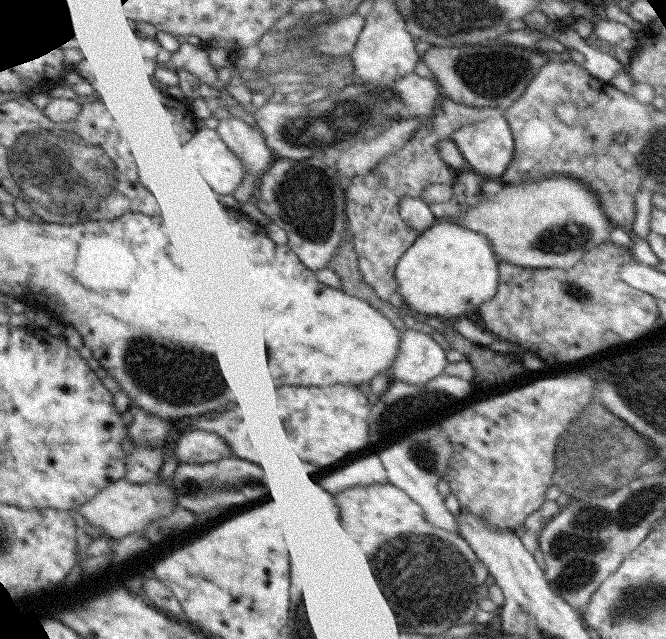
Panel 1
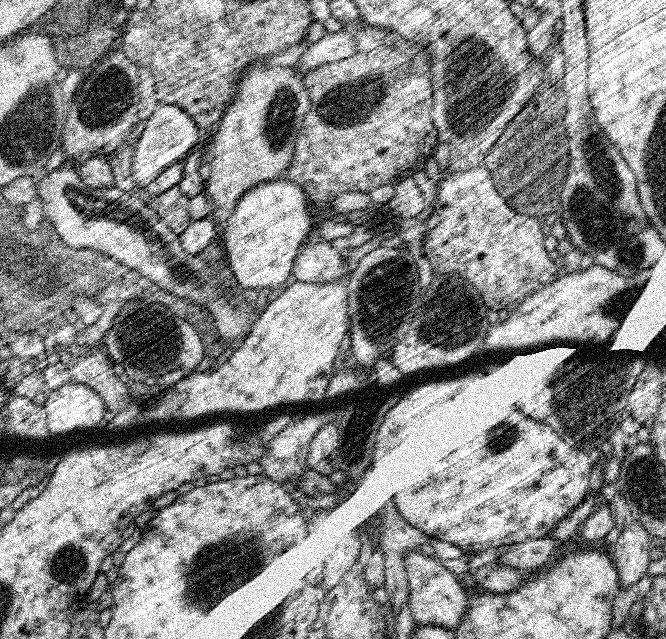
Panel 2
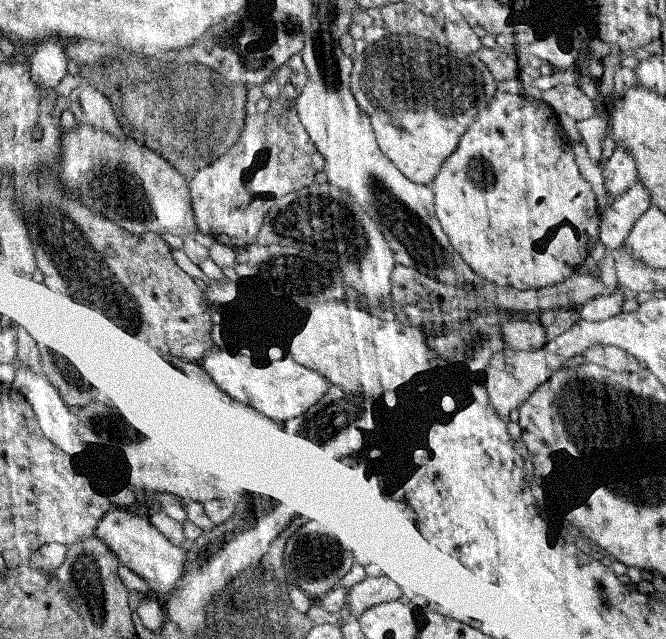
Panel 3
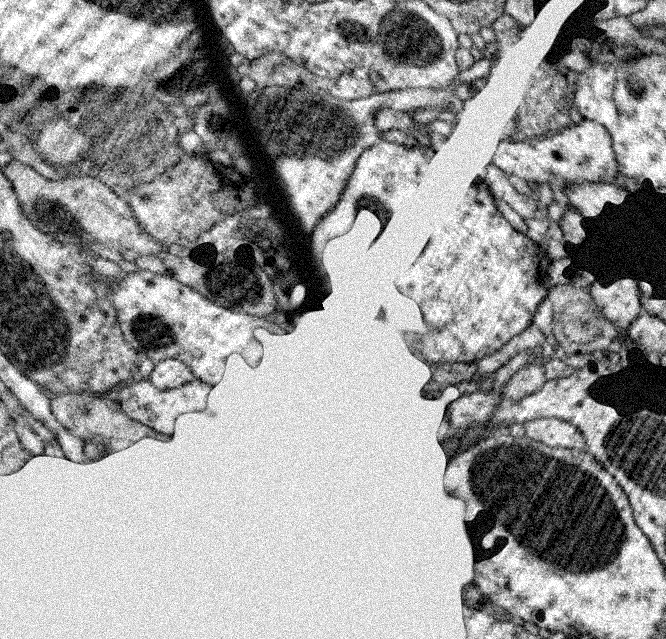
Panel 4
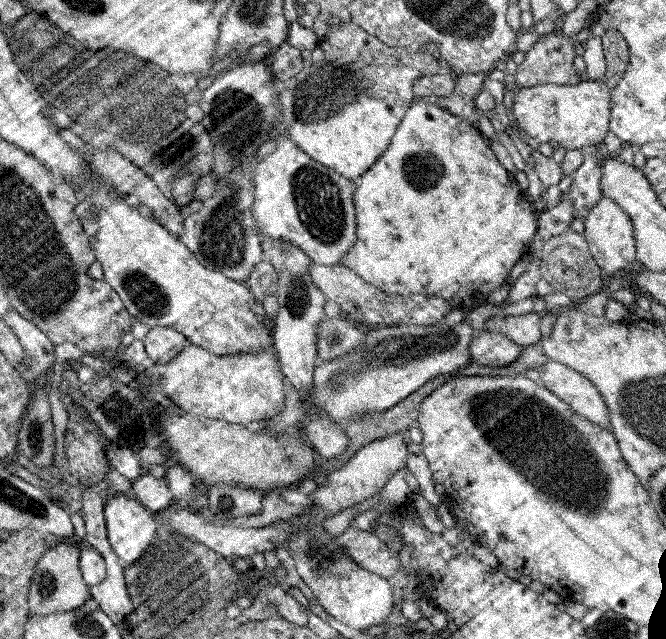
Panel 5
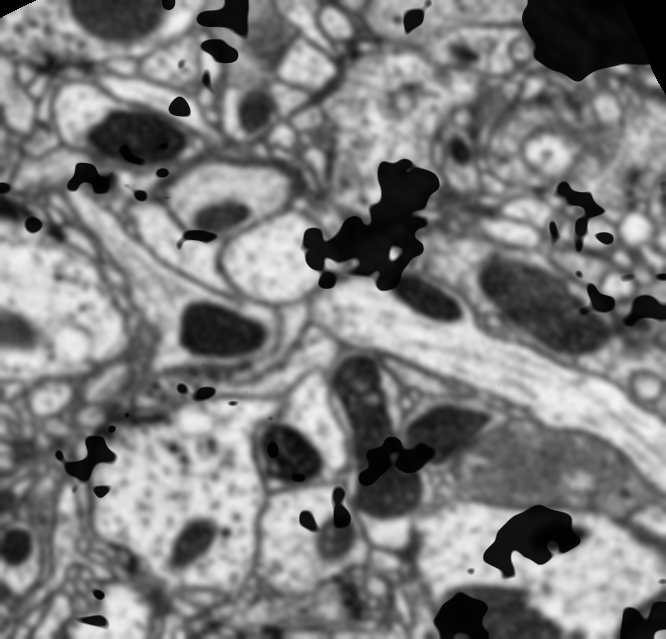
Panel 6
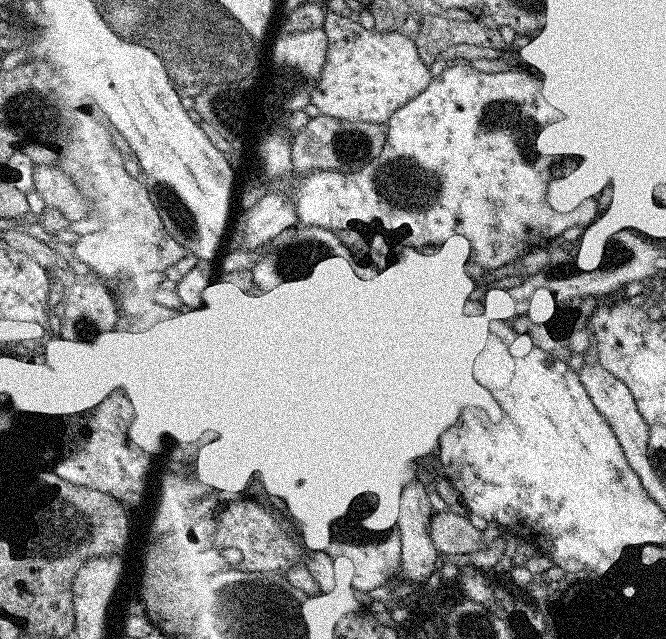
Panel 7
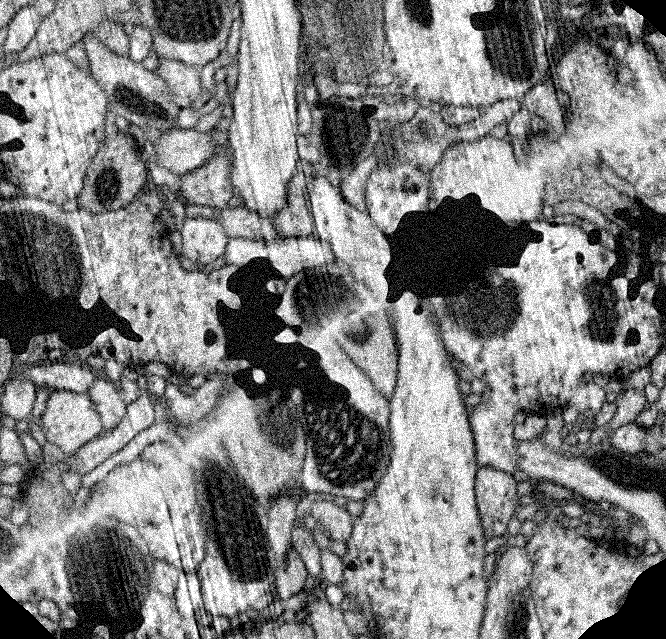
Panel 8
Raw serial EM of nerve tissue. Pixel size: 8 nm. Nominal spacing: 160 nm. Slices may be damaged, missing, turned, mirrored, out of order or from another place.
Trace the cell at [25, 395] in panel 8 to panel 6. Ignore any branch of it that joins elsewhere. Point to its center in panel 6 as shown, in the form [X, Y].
[336, 26]

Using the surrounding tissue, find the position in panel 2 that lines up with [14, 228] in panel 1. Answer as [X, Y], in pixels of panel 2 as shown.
[48, 518]

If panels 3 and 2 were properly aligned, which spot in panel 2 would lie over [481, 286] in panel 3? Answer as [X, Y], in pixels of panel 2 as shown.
[368, 416]

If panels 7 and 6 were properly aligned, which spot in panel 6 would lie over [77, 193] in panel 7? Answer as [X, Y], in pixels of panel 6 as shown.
[543, 284]

